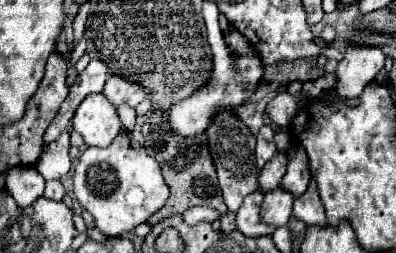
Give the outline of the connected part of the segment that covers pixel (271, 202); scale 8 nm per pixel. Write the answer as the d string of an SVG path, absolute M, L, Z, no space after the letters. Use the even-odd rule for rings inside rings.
M279 187L273 193L265 193L261 205L261 219L267 225L283 227L291 217L291 209L293 209L293 195Z

